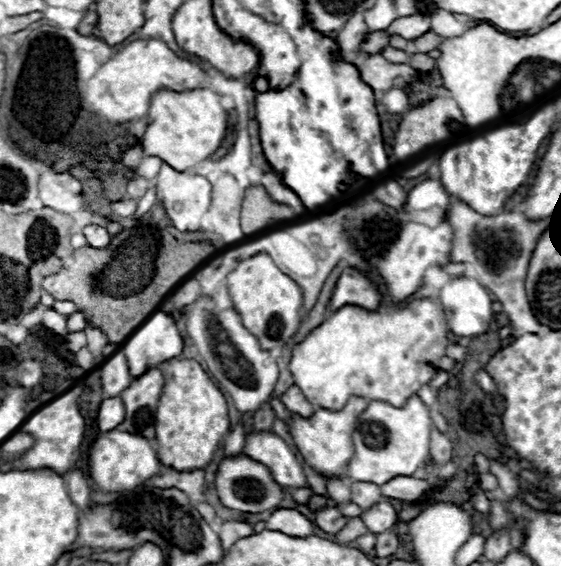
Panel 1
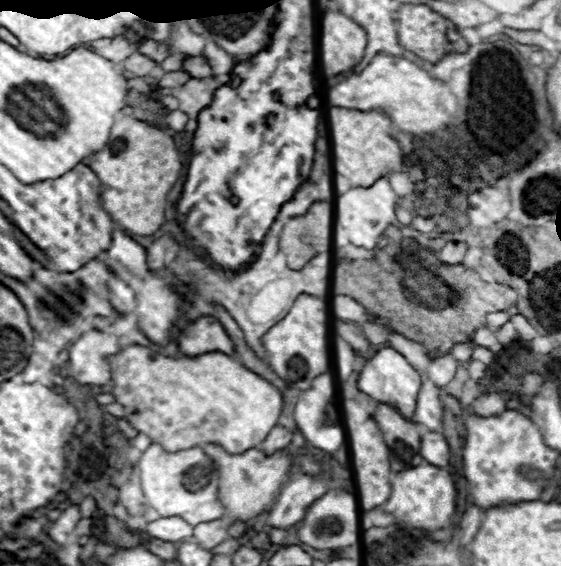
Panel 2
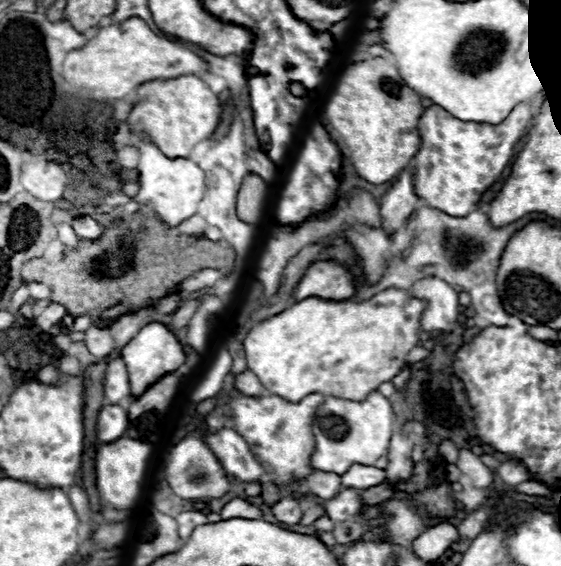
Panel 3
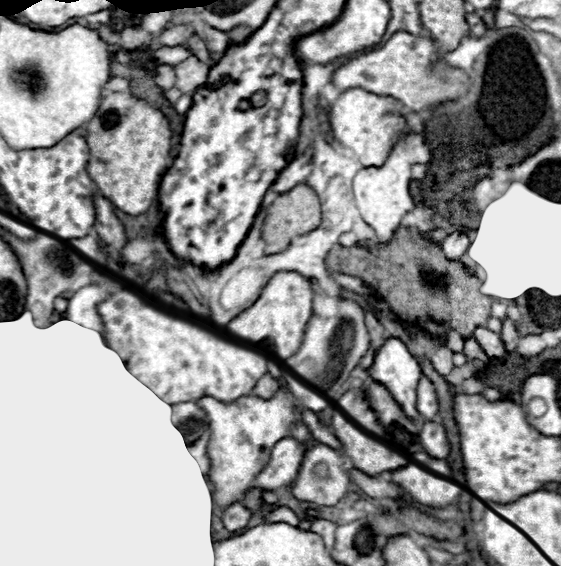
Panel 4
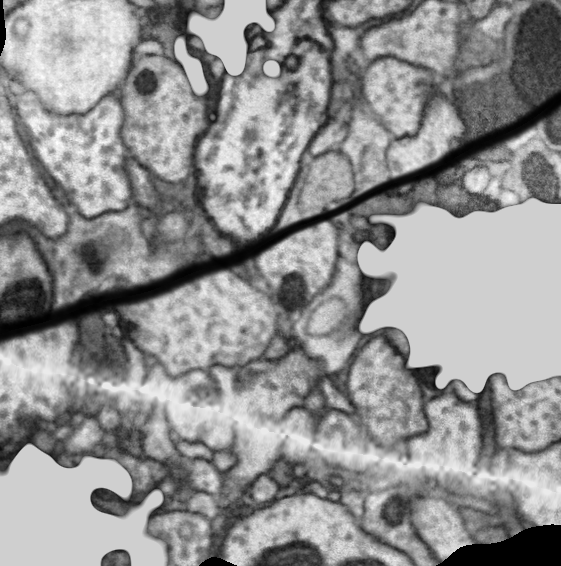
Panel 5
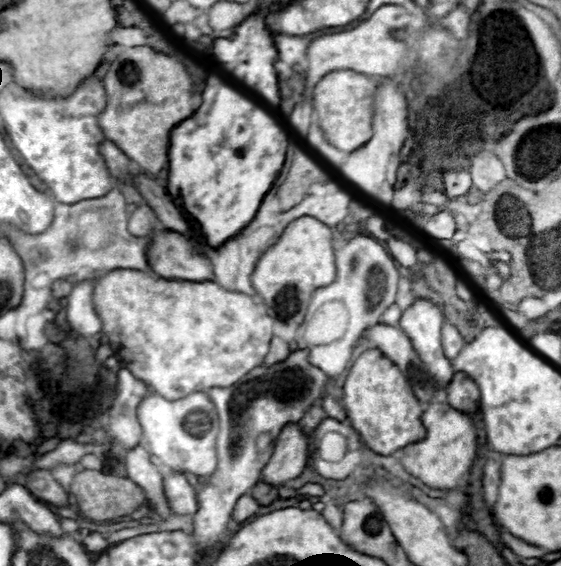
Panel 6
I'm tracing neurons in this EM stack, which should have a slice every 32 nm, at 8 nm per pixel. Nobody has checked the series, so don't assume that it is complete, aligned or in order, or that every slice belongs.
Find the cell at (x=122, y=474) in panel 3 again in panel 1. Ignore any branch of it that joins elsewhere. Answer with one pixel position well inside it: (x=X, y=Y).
(x=117, y=461)

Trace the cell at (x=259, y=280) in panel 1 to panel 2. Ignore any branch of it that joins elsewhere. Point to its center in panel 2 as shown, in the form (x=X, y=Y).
(x=299, y=348)

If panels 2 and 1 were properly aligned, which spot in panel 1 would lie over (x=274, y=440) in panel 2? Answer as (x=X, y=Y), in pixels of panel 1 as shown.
(x=299, y=400)

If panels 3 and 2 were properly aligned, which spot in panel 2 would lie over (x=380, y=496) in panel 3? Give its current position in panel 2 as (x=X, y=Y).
(x=156, y=548)

